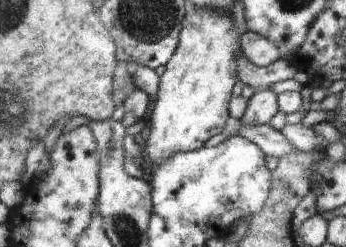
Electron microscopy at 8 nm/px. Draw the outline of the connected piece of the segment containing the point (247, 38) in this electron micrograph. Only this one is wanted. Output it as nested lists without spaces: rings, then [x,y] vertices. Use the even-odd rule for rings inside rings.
[[[247,31],[241,34],[240,43],[244,57],[257,67],[271,65],[280,59],[277,46],[270,39],[256,34],[256,32]]]

